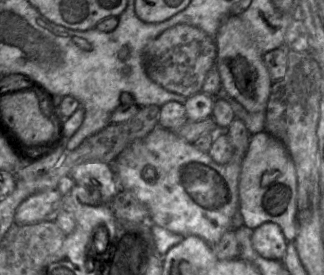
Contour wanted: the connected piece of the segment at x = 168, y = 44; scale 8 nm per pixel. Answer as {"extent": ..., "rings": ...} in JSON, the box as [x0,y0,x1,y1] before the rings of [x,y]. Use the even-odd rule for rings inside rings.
{"extent":[142,24,216,98],"rings":[[[178,24],[147,44],[143,49],[142,63],[153,82],[167,91],[188,98],[202,91],[207,73],[216,66],[215,40],[197,27]]]}

